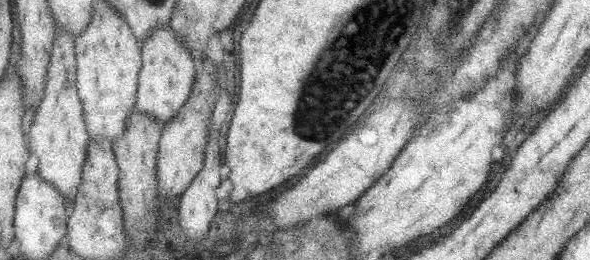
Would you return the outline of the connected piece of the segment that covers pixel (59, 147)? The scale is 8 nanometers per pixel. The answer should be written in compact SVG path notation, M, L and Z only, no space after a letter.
M58 30L59 34L52 49L51 63L47 76L46 94L40 103L33 123L29 128L29 144L40 160L38 172L44 180L55 184L62 192L68 209L75 207L75 198L83 183L83 170L87 162L91 133L88 130L84 103L79 96L77 74L79 64L73 34Z

